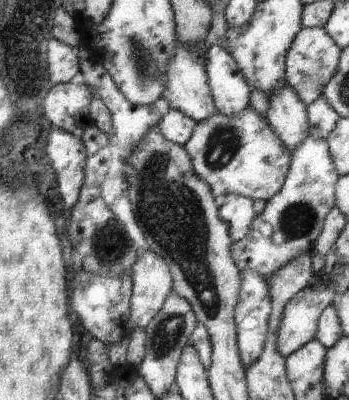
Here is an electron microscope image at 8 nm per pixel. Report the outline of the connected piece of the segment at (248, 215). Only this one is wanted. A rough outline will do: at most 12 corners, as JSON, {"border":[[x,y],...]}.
{"border":[[226,194],[218,216],[232,242],[248,236],[256,214],[253,200]]}

